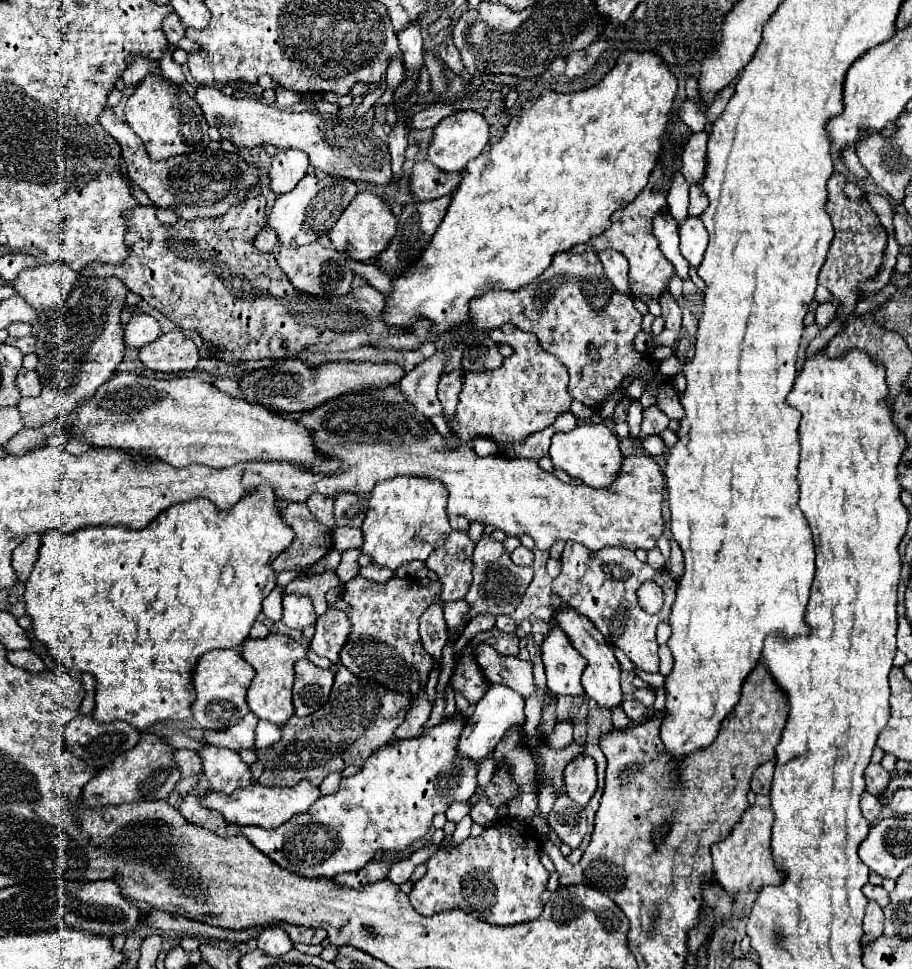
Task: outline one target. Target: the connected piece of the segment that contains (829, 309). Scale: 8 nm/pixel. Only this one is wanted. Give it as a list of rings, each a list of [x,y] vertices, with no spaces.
[[[832,302],[820,304],[818,310],[816,310],[816,324],[818,324],[820,328],[824,328],[824,326],[834,318],[834,314],[836,314],[836,306],[834,306]]]

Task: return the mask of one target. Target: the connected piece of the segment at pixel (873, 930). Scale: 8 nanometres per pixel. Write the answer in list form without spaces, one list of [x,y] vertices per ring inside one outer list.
[[[870,900],[866,906],[866,916],[864,916],[864,938],[862,944],[868,944],[872,940],[876,940],[878,936],[882,936],[882,928],[884,928],[884,916],[882,916],[882,908]]]

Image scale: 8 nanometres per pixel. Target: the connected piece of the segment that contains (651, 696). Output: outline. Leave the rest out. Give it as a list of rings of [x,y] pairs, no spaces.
[[[642,688],[642,690],[636,690],[634,696],[646,706],[646,708],[652,708],[654,700],[656,700],[656,692],[652,688]]]

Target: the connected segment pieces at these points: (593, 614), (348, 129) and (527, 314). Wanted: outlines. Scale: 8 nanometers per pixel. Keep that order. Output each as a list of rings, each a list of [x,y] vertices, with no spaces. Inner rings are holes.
[[[566,542],[562,552],[562,572],[552,582],[552,592],[558,594],[570,608],[586,616],[610,642],[624,650],[636,668],[644,672],[658,672],[658,642],[656,626],[668,620],[672,602],[676,598],[676,580],[666,570],[654,570],[640,562],[632,550],[626,548],[604,548],[598,552],[588,550],[578,542]],[[644,580],[654,580],[664,588],[666,604],[658,614],[646,614],[636,600],[636,590]]]
[[[198,86],[196,102],[202,108],[202,114],[210,126],[216,126],[222,140],[230,140],[236,148],[256,148],[256,146],[276,146],[278,150],[298,148],[308,154],[310,164],[318,172],[386,184],[392,178],[390,170],[390,152],[380,138],[388,138],[384,132],[384,108],[370,108],[362,116],[348,116],[342,112],[338,116],[320,116],[316,112],[284,112],[268,106],[260,100],[226,96],[220,88]]]
[[[588,250],[584,254],[574,254],[574,252],[558,254],[552,260],[552,264],[546,268],[544,274],[540,274],[534,282],[530,282],[528,286],[524,286],[516,292],[490,290],[490,292],[474,298],[470,302],[470,316],[472,316],[472,326],[476,330],[492,330],[506,322],[512,322],[514,326],[518,326],[522,330],[534,332],[538,336],[542,350],[550,352],[566,366],[566,370],[570,374],[570,382],[568,382],[570,396],[590,408],[598,408],[606,400],[606,396],[612,394],[624,378],[628,378],[628,376],[638,378],[640,370],[648,366],[646,356],[632,348],[632,340],[640,332],[642,316],[634,308],[634,302],[630,296],[616,292],[614,284],[604,274],[598,254],[592,250]]]

